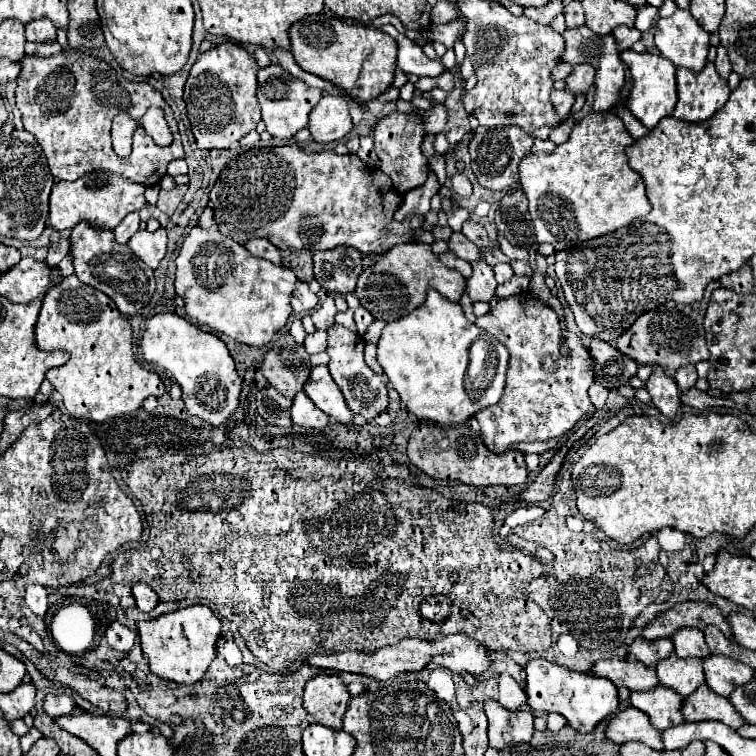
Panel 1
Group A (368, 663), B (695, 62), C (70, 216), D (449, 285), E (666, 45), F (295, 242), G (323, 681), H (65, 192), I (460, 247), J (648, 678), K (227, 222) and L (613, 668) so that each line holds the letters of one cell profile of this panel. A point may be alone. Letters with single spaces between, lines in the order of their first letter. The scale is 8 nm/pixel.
A
B E
C H
D
F K
G
I
J L

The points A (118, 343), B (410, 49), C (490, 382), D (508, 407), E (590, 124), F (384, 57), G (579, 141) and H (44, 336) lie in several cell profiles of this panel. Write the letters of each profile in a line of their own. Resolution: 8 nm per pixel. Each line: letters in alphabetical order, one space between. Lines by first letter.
A H
B
C
D
E G
F

